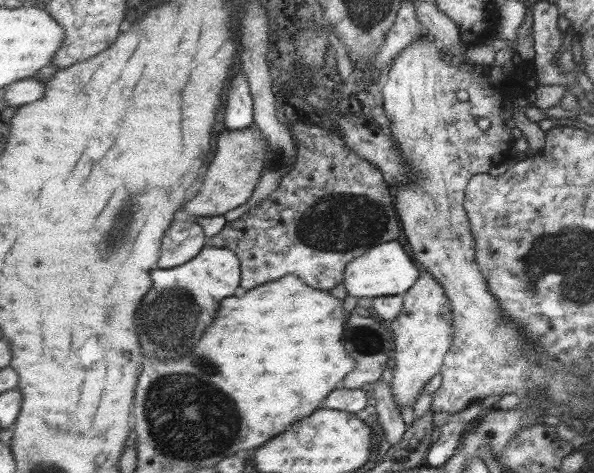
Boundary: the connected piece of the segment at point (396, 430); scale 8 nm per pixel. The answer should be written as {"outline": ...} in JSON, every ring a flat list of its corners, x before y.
{"outline":[[377,379,371,386,368,395,374,399,374,409,377,414,377,424,381,433,390,445,397,444,405,432,406,424,401,420,389,387,382,379]]}

